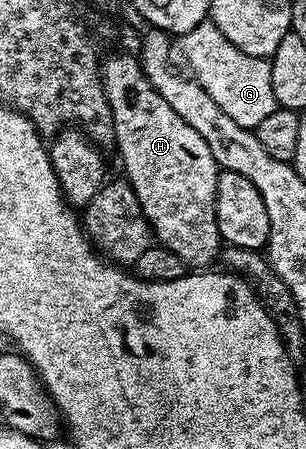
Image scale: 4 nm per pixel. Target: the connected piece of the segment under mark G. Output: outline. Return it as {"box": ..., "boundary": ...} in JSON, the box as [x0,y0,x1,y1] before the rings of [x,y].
{"box":[182,20,276,131],"boundary":[[[205,20],[193,31],[182,34],[183,57],[187,60],[190,76],[198,81],[204,91],[233,119],[233,123],[241,123],[241,127],[252,131],[258,130],[261,119],[273,115],[276,109],[275,96],[273,95],[273,79],[271,78],[271,62],[266,57],[245,55],[211,20]]]}

